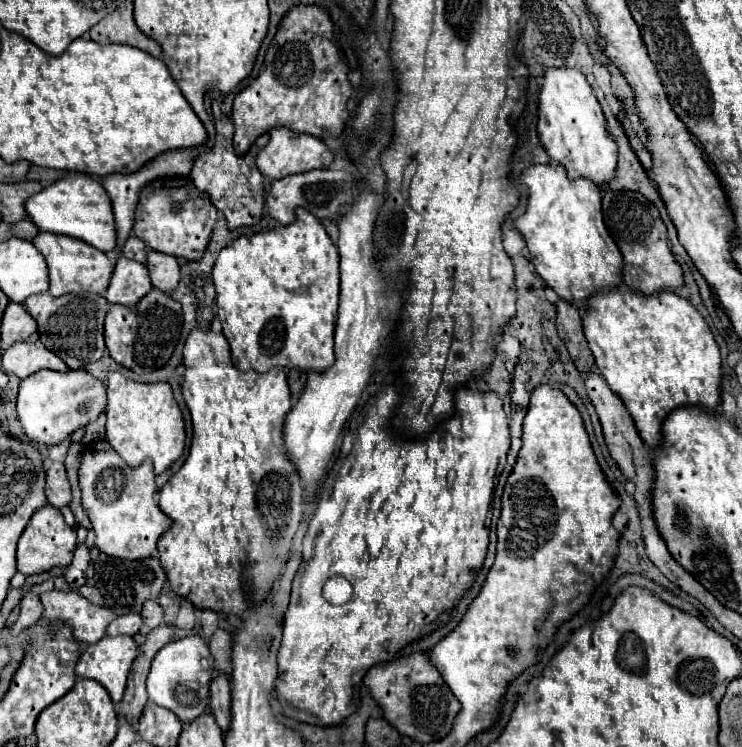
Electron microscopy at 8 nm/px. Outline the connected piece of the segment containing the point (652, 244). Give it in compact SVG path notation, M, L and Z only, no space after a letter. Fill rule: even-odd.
M605 191L603 193L605 225L623 255L623 283L645 295L677 289L683 285L683 271L671 255L667 243L667 229L655 205L633 191Z

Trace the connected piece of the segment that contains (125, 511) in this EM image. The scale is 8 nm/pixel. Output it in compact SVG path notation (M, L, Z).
M95 441L83 451L79 465L81 499L95 531L95 547L101 553L131 561L155 555L157 541L171 527L171 519L153 501L153 479L151 461L143 461L137 469L127 467L123 457L105 441Z

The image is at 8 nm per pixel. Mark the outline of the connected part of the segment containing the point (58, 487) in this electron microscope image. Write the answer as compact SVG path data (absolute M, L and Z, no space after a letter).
M51 463L51 467L47 469L45 495L47 495L47 501L53 507L57 507L57 509L69 505L69 501L71 501L71 487L69 487L63 463Z

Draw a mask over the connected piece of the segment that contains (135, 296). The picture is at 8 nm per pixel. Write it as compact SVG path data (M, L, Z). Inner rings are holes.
M121 255L113 269L113 277L105 293L105 299L109 303L121 303L121 305L133 307L151 289L153 285L151 285L145 265Z

